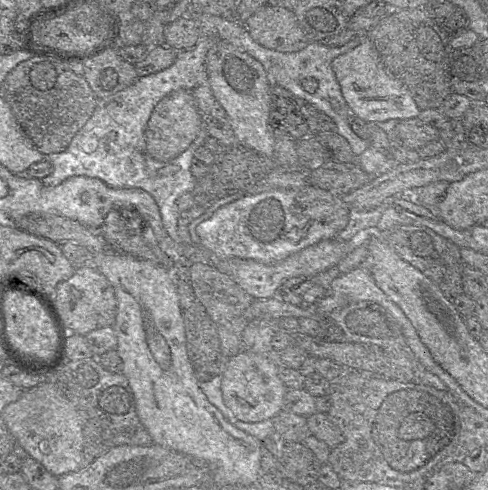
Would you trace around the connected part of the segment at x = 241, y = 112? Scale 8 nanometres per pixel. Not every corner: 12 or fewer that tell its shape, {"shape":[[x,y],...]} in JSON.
{"shape":[[226,40],[207,52],[238,143],[272,158],[270,78]]}

